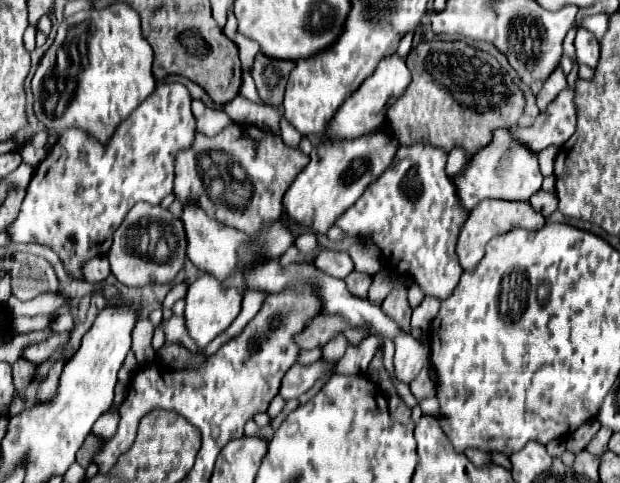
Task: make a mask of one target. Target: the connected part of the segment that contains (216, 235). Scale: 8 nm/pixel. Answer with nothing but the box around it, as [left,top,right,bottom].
[181,206,249,280]

